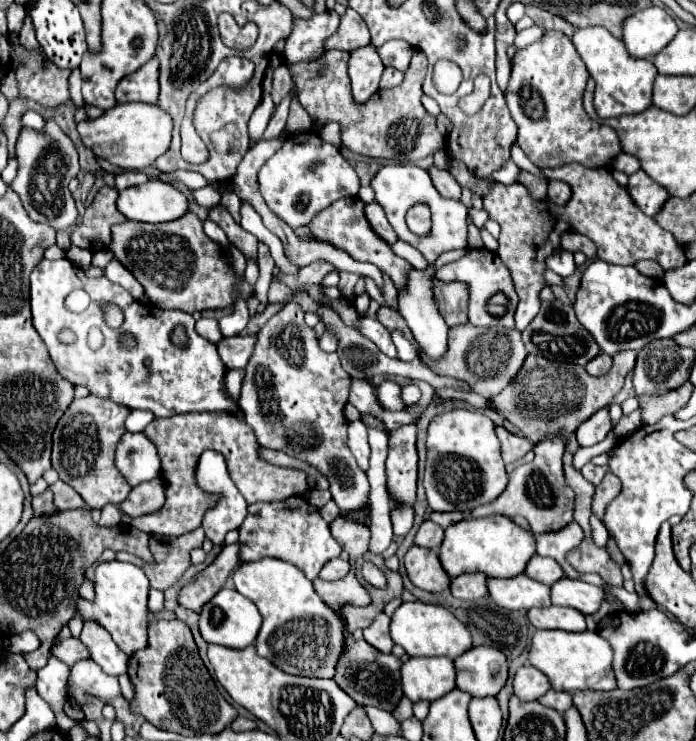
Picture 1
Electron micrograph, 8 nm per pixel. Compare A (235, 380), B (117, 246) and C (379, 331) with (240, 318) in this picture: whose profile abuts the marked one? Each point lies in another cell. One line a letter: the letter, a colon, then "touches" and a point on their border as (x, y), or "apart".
A: apart
B: touches (238, 297)
C: apart

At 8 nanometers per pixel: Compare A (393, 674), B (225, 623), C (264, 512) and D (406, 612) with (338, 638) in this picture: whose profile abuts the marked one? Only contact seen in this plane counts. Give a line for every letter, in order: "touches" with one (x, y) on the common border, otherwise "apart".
A: touches (342, 656)
B: touches (257, 610)
C: touches (283, 560)
D: apart

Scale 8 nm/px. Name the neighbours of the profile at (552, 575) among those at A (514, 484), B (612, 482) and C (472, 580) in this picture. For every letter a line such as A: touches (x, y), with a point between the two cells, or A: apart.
A: apart
B: apart
C: apart

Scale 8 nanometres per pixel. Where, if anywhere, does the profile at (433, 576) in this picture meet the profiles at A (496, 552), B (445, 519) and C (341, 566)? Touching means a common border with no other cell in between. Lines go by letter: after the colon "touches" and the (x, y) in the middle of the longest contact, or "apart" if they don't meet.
A: touches (442, 564)
B: apart
C: apart

